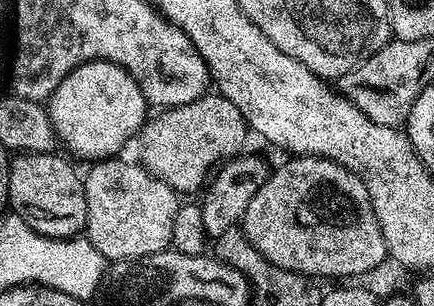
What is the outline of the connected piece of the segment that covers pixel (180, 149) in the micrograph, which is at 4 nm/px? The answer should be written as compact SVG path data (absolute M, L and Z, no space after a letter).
M206 92L191 104L171 106L158 114L161 115L150 117L139 131L140 161L150 174L182 195L192 190L200 191L210 181L214 171L236 159L240 155L237 153L245 146L246 120L239 108L235 108L235 104L231 104L231 100L222 94Z

